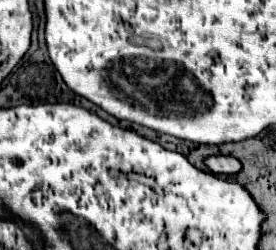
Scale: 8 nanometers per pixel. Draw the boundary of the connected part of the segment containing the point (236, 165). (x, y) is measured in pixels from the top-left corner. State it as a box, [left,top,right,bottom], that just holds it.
[204,155,242,175]

